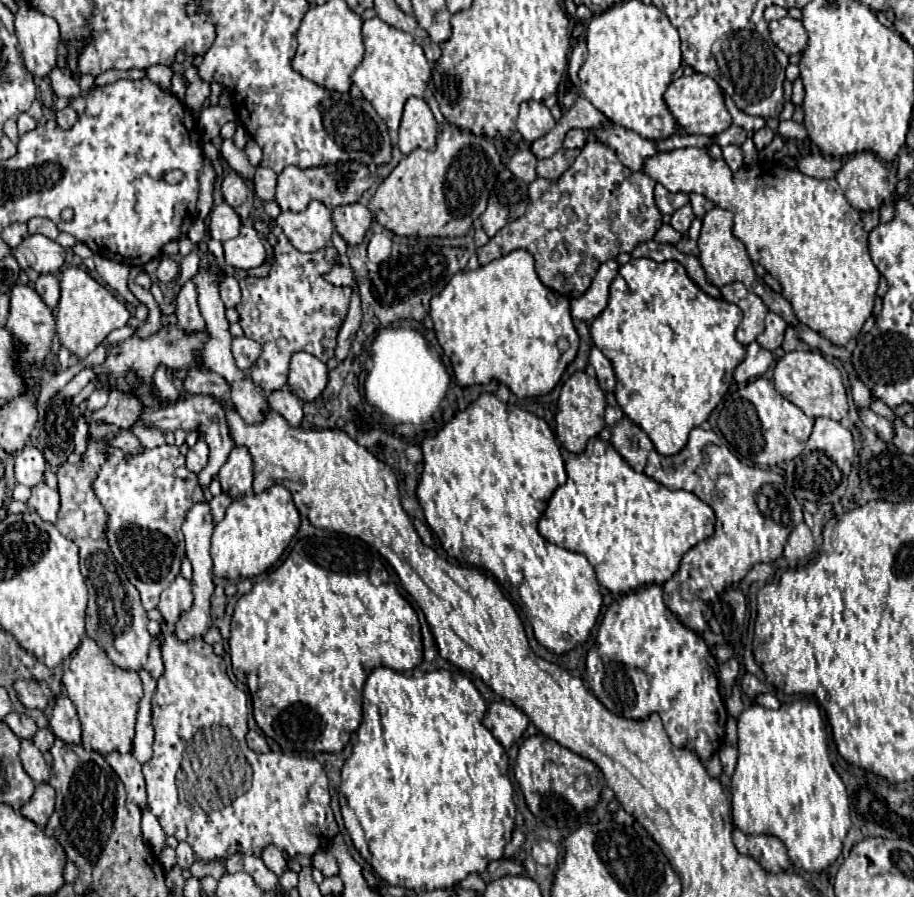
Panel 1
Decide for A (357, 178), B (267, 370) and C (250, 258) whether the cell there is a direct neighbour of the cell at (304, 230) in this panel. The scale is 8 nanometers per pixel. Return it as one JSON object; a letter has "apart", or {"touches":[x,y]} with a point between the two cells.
{"A":{"touches":[307,206]},"B":{"touches":[293,245]},"C":"apart"}

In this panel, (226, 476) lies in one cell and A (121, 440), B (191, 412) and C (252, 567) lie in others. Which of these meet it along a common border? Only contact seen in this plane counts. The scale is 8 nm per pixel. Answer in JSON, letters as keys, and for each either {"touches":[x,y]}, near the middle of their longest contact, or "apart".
{"A":"apart","B":{"touches":[224,460]},"C":{"touches":[242,496]}}

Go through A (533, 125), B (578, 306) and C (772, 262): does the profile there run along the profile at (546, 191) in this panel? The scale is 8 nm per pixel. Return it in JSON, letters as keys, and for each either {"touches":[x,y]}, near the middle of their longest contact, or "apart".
{"A":"apart","B":{"touches":[593,278]},"C":{"touches":[649,177]}}

